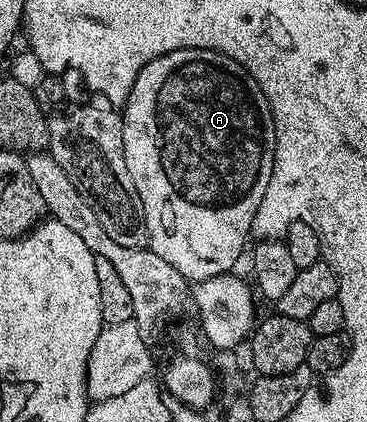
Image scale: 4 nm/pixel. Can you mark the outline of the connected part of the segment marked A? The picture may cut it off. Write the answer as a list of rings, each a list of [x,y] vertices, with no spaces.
[[[181,48],[177,52],[169,52],[165,56],[157,56],[149,60],[137,72],[137,80],[133,80],[133,88],[127,97],[126,106],[122,107],[123,151],[125,152],[125,168],[129,168],[129,176],[133,176],[133,184],[137,188],[139,200],[145,204],[145,224],[149,249],[157,252],[161,260],[173,264],[177,272],[186,278],[188,283],[204,282],[213,276],[230,274],[236,269],[243,249],[248,249],[247,237],[251,234],[251,225],[255,222],[259,210],[264,209],[263,197],[265,188],[269,188],[269,176],[273,176],[273,156],[275,155],[275,121],[269,108],[269,100],[265,92],[253,80],[253,76],[244,66],[237,64],[229,56],[216,50],[205,48]]]

